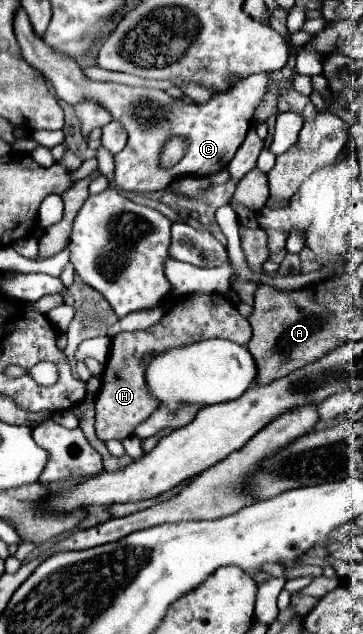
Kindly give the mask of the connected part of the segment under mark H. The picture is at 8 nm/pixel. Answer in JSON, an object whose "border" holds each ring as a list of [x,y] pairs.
{"border":[[[204,292],[182,296],[180,302],[158,324],[154,324],[148,330],[118,334],[112,340],[110,358],[108,358],[106,370],[102,374],[102,388],[100,388],[100,394],[96,398],[96,436],[98,436],[98,440],[108,442],[108,440],[124,440],[124,438],[132,436],[134,428],[138,424],[142,424],[142,420],[146,420],[158,408],[158,402],[150,396],[150,390],[146,388],[146,376],[144,376],[146,368],[142,366],[144,360],[158,356],[158,352],[166,352],[170,348],[180,348],[180,346],[194,344],[198,340],[210,340],[210,338],[228,338],[232,342],[246,344],[252,338],[252,328],[250,328],[248,320],[238,314],[236,306],[228,298],[224,298],[222,294],[204,294]]]}

